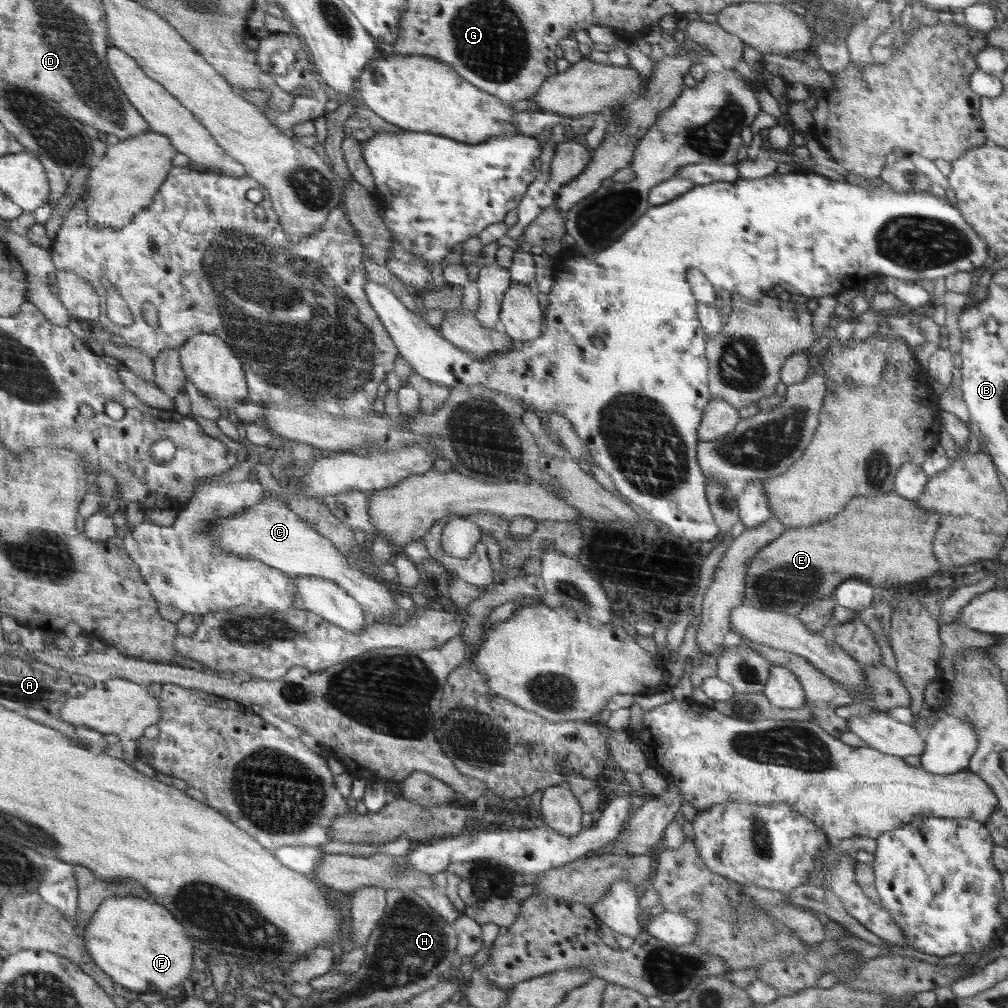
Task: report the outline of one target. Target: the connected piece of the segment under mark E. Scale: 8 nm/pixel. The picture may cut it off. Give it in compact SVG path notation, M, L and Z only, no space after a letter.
M894 492L884 496L858 496L834 516L834 520L818 522L808 528L786 528L783 533L763 546L751 556L747 564L744 602L750 606L768 611L782 611L797 615L812 601L833 597L836 586L848 578L862 578L870 584L899 584L913 582L916 578L930 576L940 568L938 560L932 556L932 540L940 527L940 515L932 510L922 510L903 496Z

